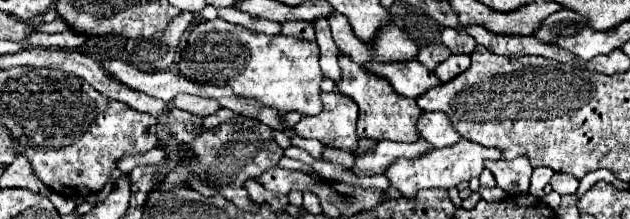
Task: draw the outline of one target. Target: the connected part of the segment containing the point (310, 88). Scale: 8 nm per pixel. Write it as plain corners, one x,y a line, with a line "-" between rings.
221,18
201,22
189,34
187,48
181,54
179,72
199,84
229,84
239,96
257,98
263,104
277,108
281,114
291,110
301,114
319,114
323,108
319,88
323,80
319,48
315,42
307,42
297,36
257,34

